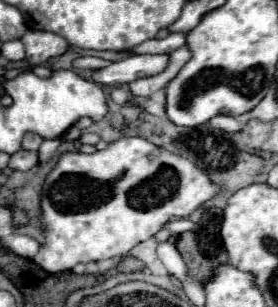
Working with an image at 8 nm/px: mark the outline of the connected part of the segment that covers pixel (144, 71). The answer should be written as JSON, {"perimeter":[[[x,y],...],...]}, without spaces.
{"perimeter":[[[145,54],[145,56],[129,56],[125,60],[113,62],[107,68],[93,70],[91,78],[97,84],[103,86],[123,86],[137,78],[153,76],[165,70],[167,66],[167,54]]]}

